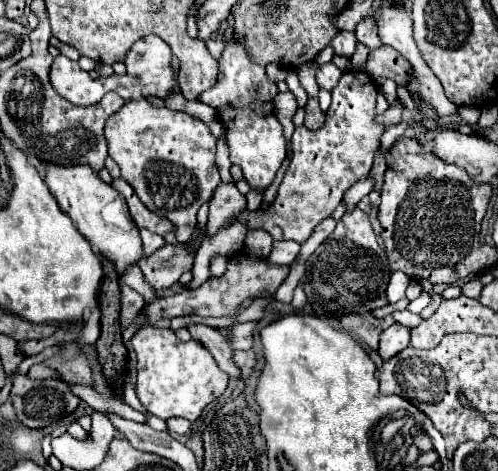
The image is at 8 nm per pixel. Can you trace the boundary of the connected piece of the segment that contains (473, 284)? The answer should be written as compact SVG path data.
M474 277L474 279L470 279L470 281L466 281L466 283L462 285L462 293L464 293L466 297L478 299L478 297L480 297L480 291L482 291L482 283L480 283L478 277Z

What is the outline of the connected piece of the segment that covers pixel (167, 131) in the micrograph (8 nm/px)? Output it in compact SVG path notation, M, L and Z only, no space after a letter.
M142 99L142 101L126 101L118 113L108 117L104 135L108 141L110 157L120 165L122 177L134 187L140 201L156 215L170 219L176 225L176 239L180 243L188 243L196 227L198 209L210 201L212 191L220 183L220 175L214 163L216 139L210 133L210 127L202 123L200 119L190 117L184 111L172 111L168 107L154 107L146 99Z

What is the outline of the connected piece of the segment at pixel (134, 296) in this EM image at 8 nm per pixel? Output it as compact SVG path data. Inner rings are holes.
M122 285L122 297L120 297L120 303L122 303L122 311L120 311L120 325L126 329L132 319L136 317L136 313L144 307L144 297L140 293L136 293L134 289L130 289L128 285Z

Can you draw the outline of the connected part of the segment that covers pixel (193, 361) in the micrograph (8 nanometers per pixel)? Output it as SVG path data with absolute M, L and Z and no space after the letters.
M146 325L132 337L132 347L138 359L138 399L152 415L158 415L160 419L184 417L188 421L196 421L202 409L220 397L228 387L228 375L220 371L208 349L196 341L178 341L172 329Z

